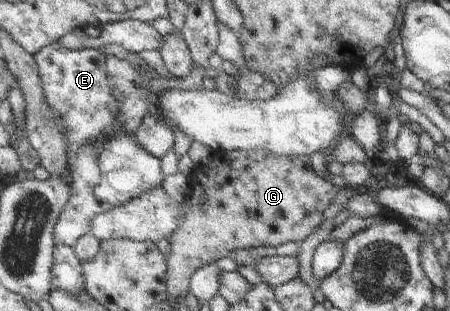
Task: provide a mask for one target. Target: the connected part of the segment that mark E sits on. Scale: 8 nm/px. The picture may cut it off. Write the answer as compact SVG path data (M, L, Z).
M58 43L43 47L41 51L35 53L43 81L45 99L49 103L49 107L53 111L57 111L57 115L61 115L61 121L67 129L67 139L69 139L67 155L70 163L72 192L67 207L63 209L59 221L55 225L56 245L65 243L69 247L74 246L83 235L90 233L90 223L97 215L107 213L115 207L121 207L121 205L129 203L131 199L145 195L151 189L163 187L165 177L167 177L161 170L161 159L153 157L151 153L145 151L135 141L134 133L123 133L119 127L115 127L117 115L122 108L120 101L117 101L113 95L114 87L109 83L105 58L106 55L102 49L69 50Z

